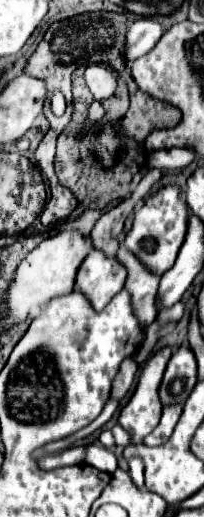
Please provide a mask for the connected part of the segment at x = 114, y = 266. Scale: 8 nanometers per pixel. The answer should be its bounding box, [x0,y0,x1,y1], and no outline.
[75,251,127,311]

